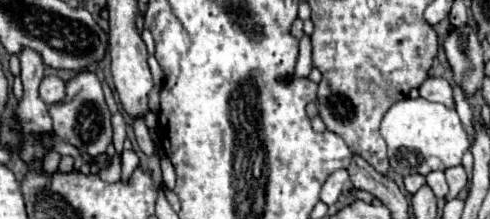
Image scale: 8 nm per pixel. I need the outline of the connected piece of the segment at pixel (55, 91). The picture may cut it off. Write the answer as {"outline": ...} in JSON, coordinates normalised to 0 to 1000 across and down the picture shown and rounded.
{"outline":[[[94,347],[82,374],[82,447],[94,475],[114,475],[135,438],[135,374],[118,347]]]}

